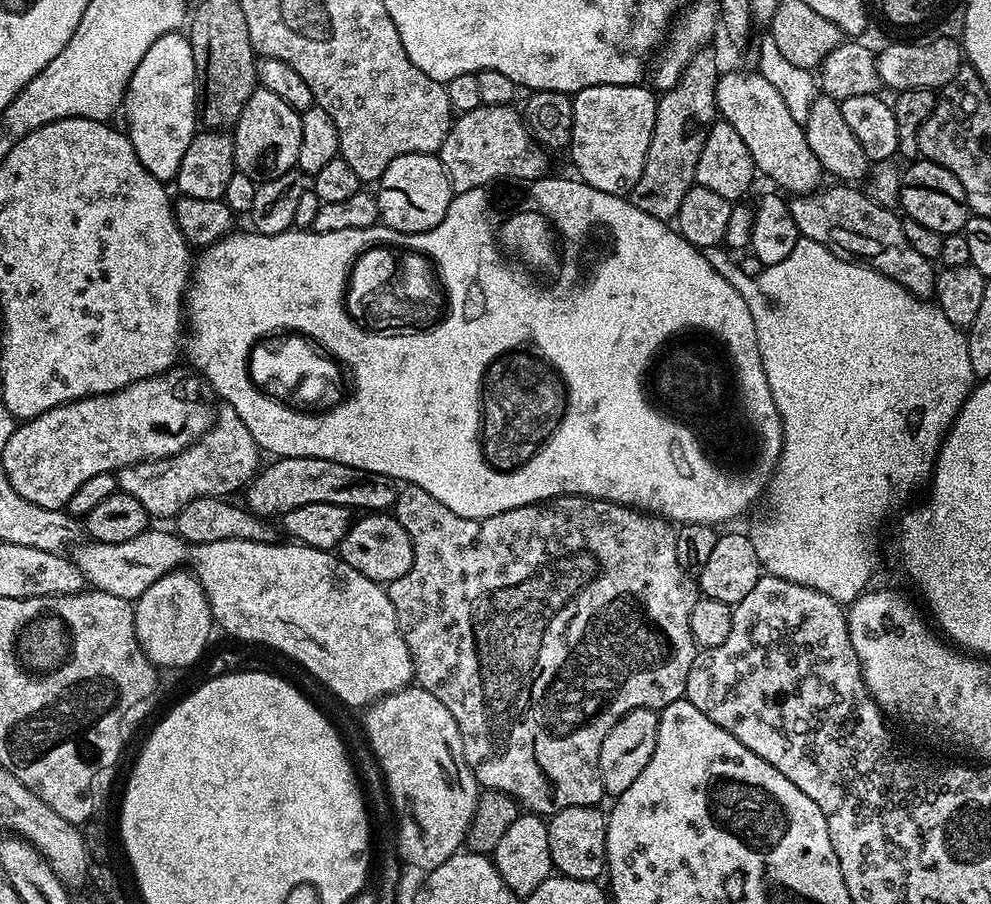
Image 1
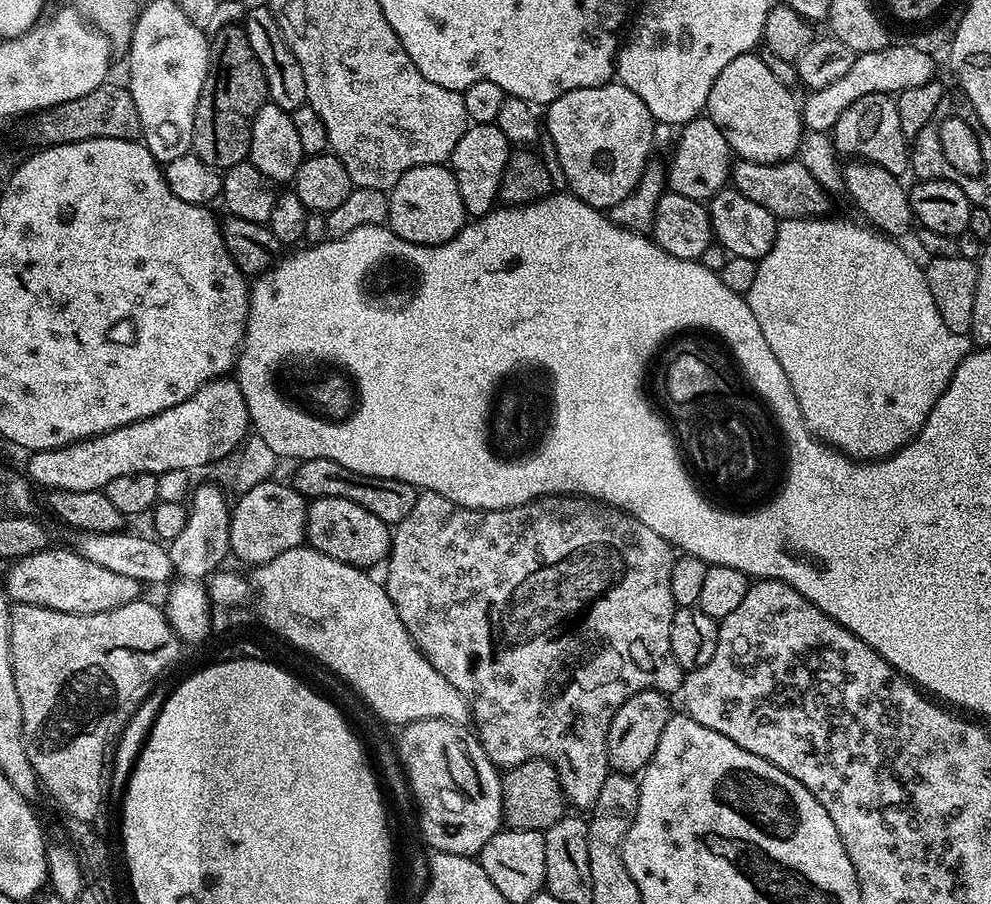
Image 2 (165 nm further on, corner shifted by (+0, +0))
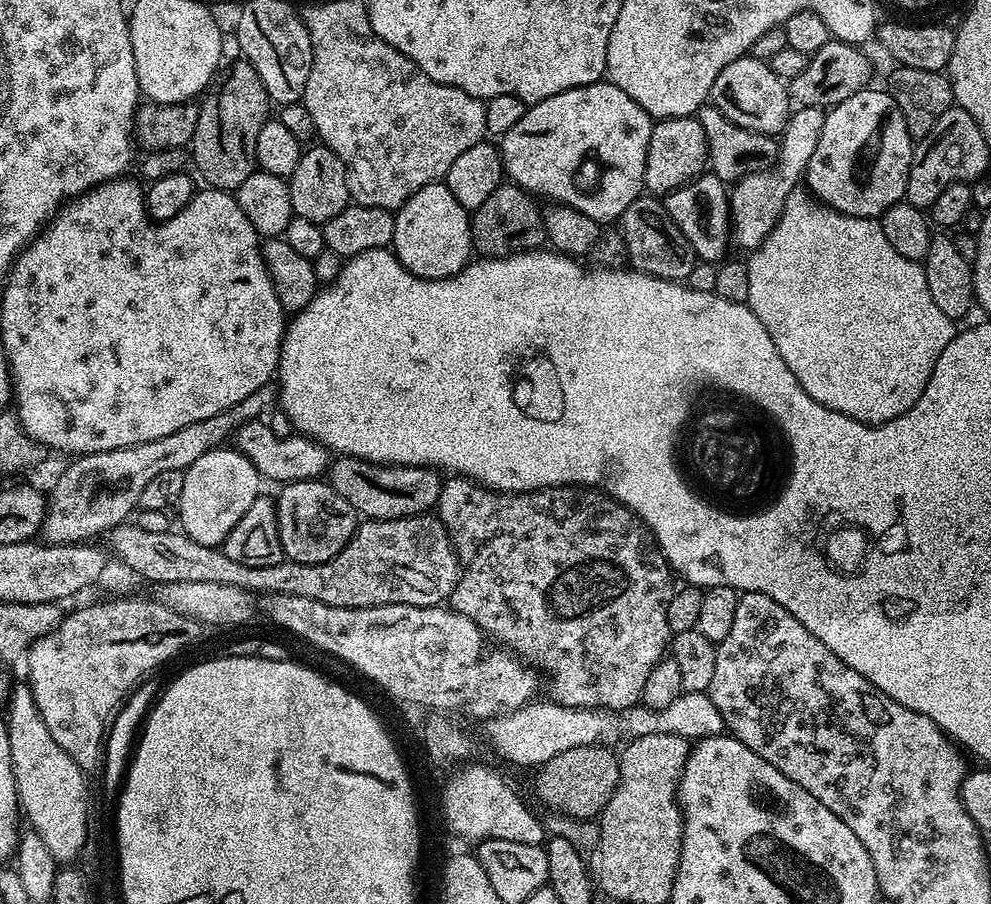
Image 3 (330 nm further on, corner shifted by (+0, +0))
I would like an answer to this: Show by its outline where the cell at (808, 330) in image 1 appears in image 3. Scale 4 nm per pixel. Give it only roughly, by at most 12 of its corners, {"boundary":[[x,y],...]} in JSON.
{"boundary":[[800,186],[747,305],[802,390],[875,426],[957,325],[879,219]]}

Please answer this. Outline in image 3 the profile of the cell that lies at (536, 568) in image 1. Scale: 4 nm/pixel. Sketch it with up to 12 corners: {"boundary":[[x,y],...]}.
{"boundary":[[587,486],[434,509],[450,604],[566,708],[641,703],[674,573]]}

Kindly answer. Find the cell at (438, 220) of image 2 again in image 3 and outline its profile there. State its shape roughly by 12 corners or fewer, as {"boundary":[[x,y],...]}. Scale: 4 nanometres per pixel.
{"boundary":[[447,183],[401,208],[391,251],[423,280],[473,259],[470,212]]}

